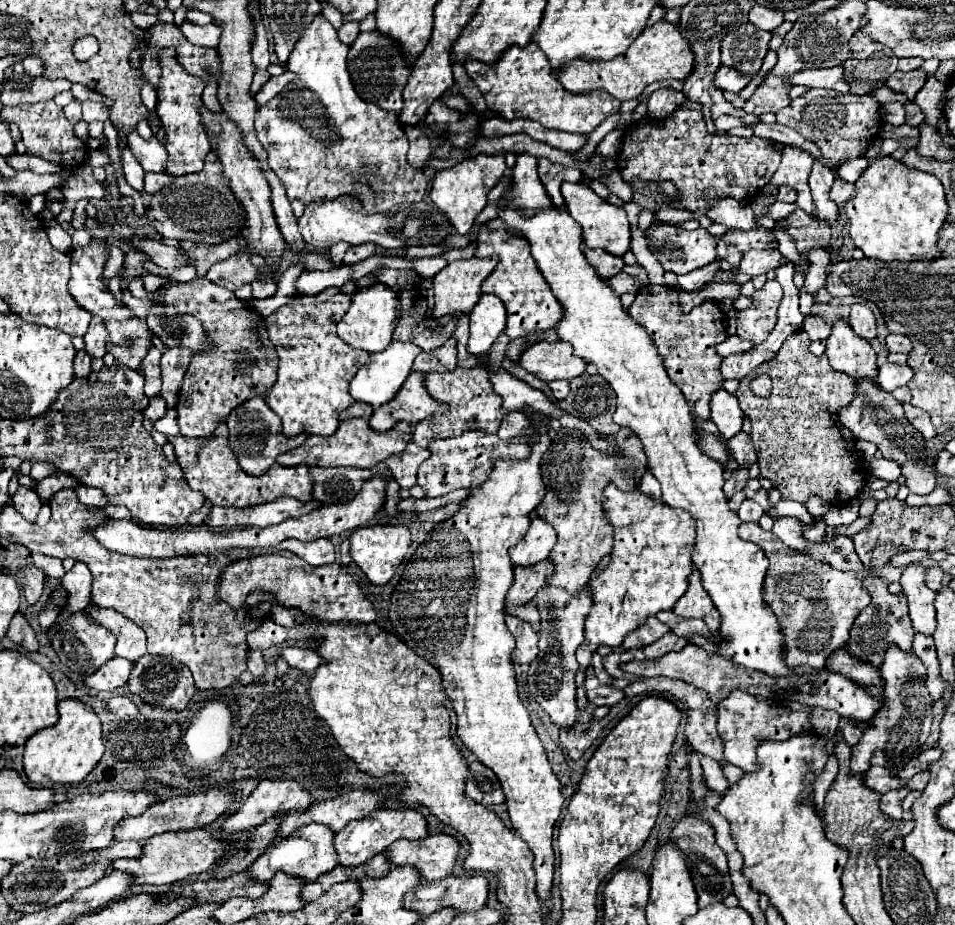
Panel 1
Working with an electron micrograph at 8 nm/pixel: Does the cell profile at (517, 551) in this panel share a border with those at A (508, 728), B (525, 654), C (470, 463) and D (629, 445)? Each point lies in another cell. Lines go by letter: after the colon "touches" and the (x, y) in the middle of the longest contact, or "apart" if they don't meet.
A: touches (517, 541)
B: apart
C: apart
D: touches (554, 531)

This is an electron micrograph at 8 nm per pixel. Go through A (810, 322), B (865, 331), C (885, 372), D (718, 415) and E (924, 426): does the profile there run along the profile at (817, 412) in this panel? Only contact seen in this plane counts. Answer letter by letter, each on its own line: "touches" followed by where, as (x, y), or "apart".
A: touches (807, 334)
B: apart
C: apart
D: touches (739, 405)
E: apart

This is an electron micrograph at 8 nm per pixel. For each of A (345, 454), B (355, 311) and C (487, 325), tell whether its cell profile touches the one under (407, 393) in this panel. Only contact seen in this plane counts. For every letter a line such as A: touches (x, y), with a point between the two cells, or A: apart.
A: touches (390, 428)
B: apart
C: apart

